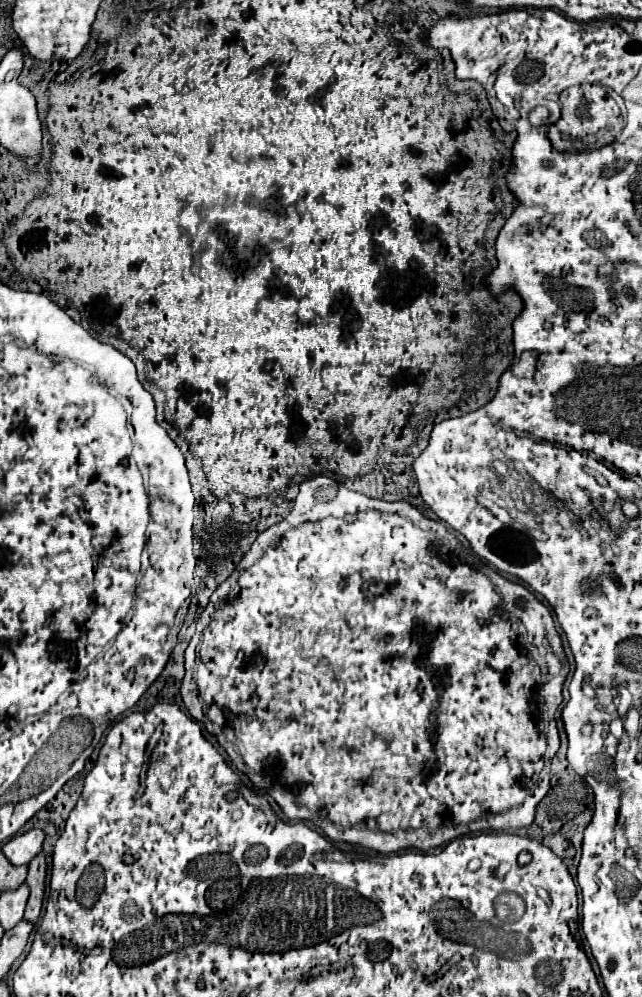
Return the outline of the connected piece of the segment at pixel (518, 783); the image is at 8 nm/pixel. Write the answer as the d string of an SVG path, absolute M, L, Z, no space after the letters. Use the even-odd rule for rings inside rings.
M318 475L300 485L294 509L282 521L282 525L292 525L292 529L284 529L280 537L274 535L274 525L266 529L254 541L234 573L216 587L208 607L200 613L196 633L186 649L186 667L192 667L190 671L194 675L192 693L180 693L188 713L192 717L204 711L210 713L206 719L196 721L218 739L218 743L230 755L232 765L240 769L240 773L246 773L256 787L264 787L268 795L272 795L282 807L288 819L310 821L332 841L364 845L386 855L406 847L428 851L476 831L488 833L528 827L534 819L536 805L550 789L550 761L560 747L554 715L562 703L560 681L564 685L564 679L570 671L561 637L554 629L554 621L548 609L540 603L542 595L528 583L519 583L520 579L514 575L504 571L501 575L484 563L466 541L458 539L456 533L446 529L446 525L426 519L410 503L370 499L366 495L348 491L328 475ZM404 513L412 513L412 519L402 517ZM496 589L504 593L504 605ZM370 831L392 833L370 835Z

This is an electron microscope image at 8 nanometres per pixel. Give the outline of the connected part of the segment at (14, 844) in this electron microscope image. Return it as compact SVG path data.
M30 829L26 833L20 833L12 837L4 847L2 853L6 859L14 865L26 865L30 859L42 851L42 841L44 841L44 831L42 829Z

